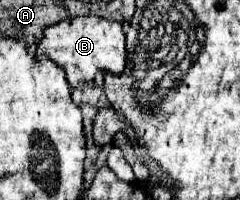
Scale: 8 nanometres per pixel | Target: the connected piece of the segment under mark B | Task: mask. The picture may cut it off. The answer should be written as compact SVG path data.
M97 16L69 18L45 30L43 40L37 46L37 60L49 58L67 72L71 88L85 86L97 80L99 72L121 76L125 70L125 34L119 22L103 20Z

